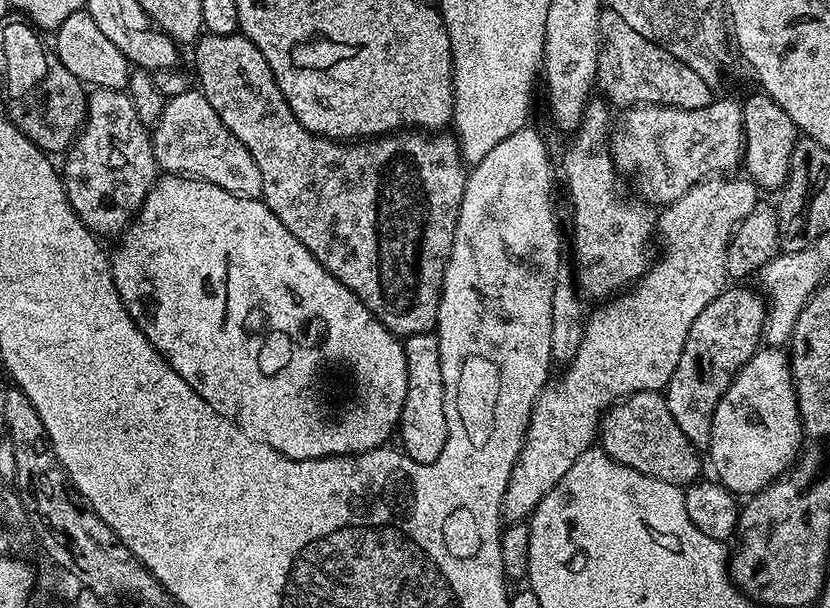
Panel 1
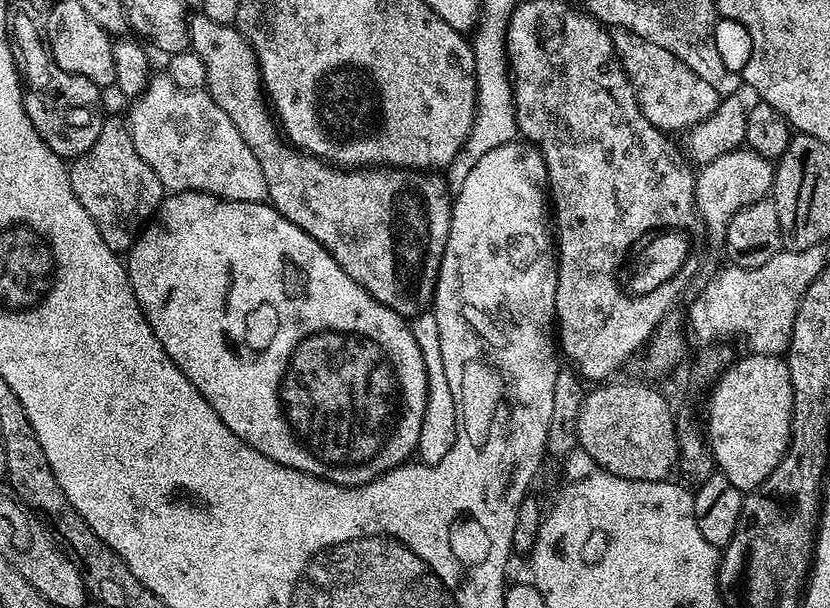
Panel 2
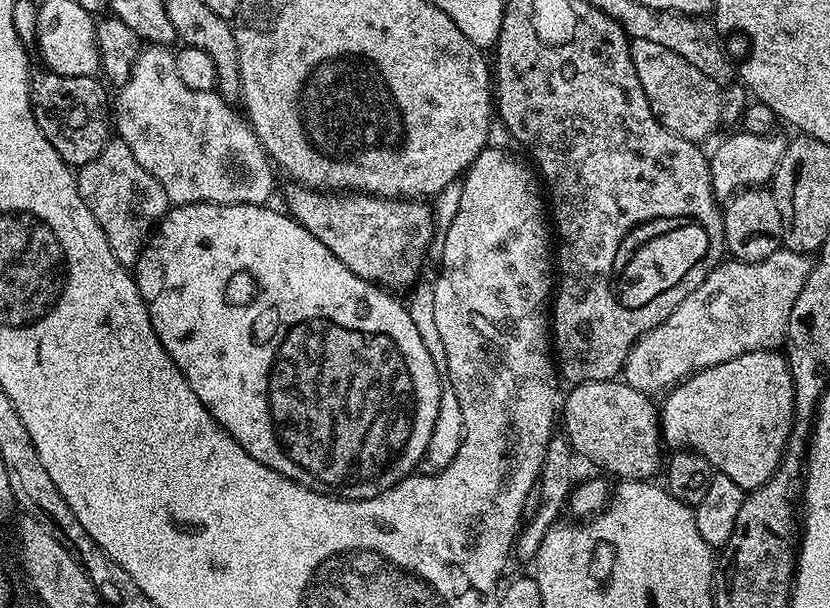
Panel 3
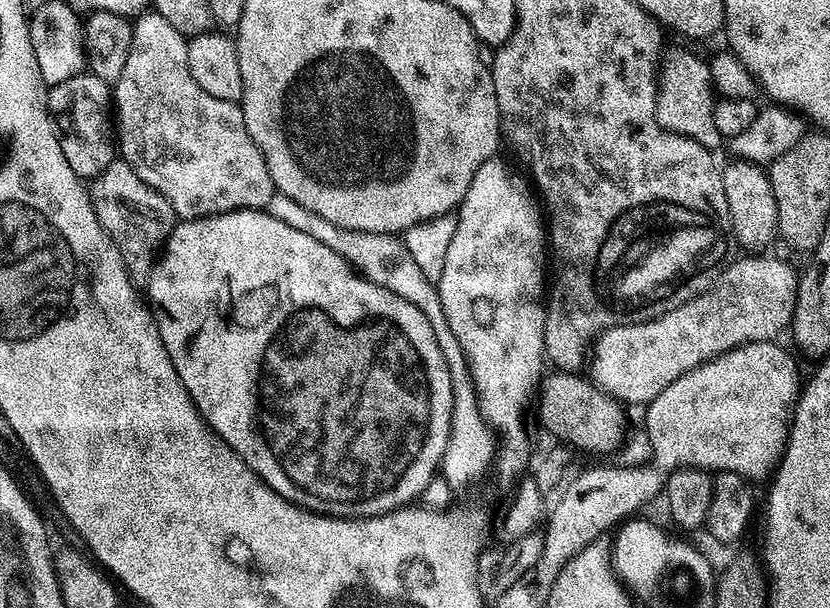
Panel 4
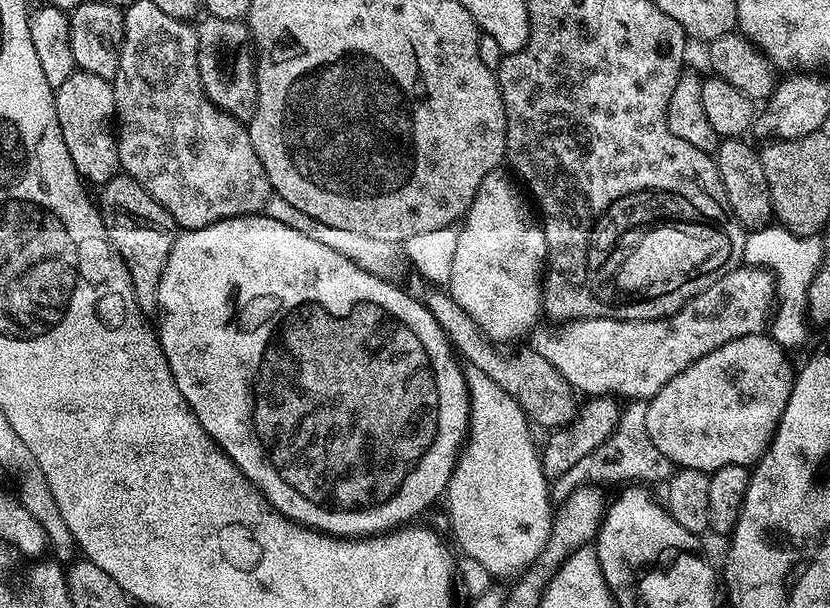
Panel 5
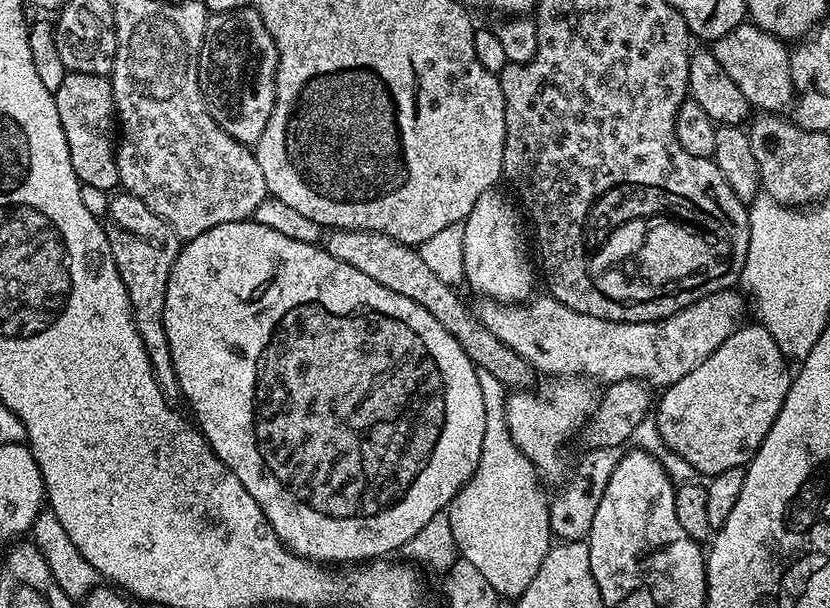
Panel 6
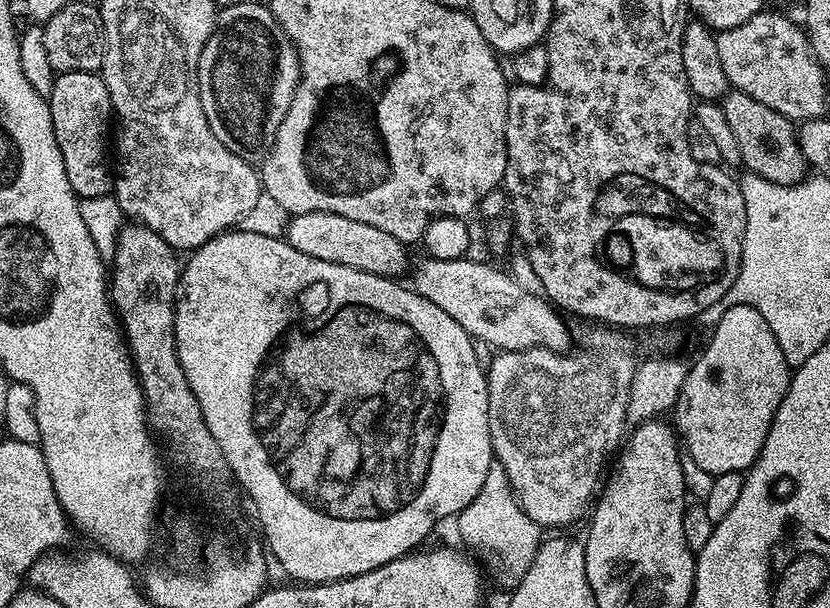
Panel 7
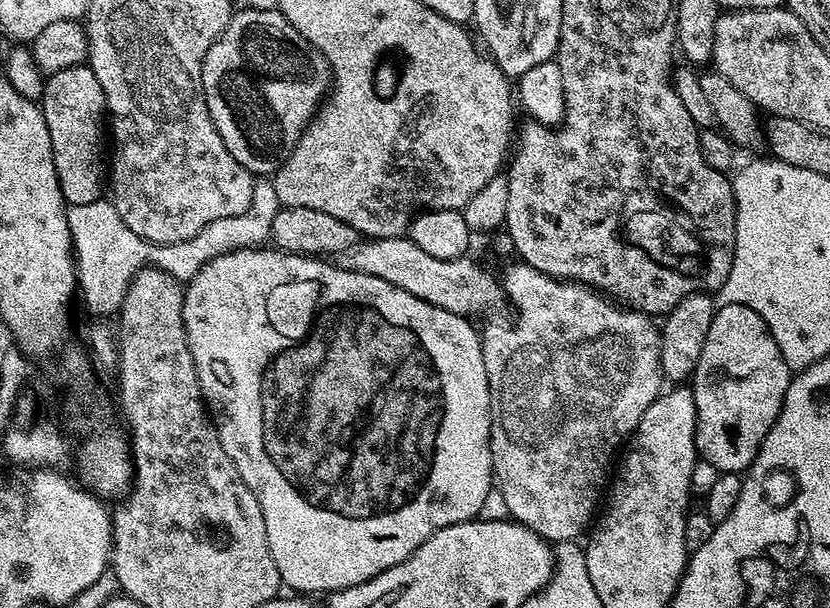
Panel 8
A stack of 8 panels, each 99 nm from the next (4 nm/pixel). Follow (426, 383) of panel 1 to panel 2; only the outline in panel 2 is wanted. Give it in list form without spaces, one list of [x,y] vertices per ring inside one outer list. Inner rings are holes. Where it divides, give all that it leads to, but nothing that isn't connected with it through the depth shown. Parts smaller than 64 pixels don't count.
[[[425,310],[415,317],[410,324],[414,334],[414,342],[418,342],[418,350],[422,350],[422,362],[426,366],[428,393],[426,394],[426,410],[422,418],[422,430],[418,434],[416,452],[425,464],[437,464],[450,454],[450,446],[454,446],[456,437],[456,407],[450,394],[450,382],[446,382],[446,366],[442,362],[442,338],[438,334],[438,322],[431,311]]]

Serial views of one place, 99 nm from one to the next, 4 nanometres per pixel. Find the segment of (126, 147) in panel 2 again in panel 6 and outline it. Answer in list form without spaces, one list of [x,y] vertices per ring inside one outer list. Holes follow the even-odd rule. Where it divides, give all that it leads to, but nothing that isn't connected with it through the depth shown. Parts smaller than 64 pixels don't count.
[[[120,190],[109,199],[106,224],[112,257],[130,298],[132,320],[136,323],[138,334],[142,334],[142,342],[146,346],[154,378],[165,396],[179,397],[180,383],[166,338],[164,303],[168,279],[182,247],[182,241],[174,234],[171,226],[162,218],[158,218],[158,214],[154,214],[154,210],[150,210],[150,206],[146,206],[146,202],[142,202],[142,198],[138,198],[133,192]]]

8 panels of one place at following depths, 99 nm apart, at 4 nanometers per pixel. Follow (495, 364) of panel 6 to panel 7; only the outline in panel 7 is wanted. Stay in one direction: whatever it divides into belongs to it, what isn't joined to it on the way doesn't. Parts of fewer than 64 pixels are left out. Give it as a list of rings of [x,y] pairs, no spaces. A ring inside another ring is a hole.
[[[311,212],[292,216],[287,223],[286,239],[290,246],[294,246],[294,250],[302,250],[302,254],[310,254],[310,258],[322,258],[322,262],[350,266],[375,276],[400,278],[410,268],[409,249],[398,238],[394,238],[394,234],[386,234],[386,230],[370,226],[370,222],[354,222],[354,218],[342,218],[342,214]]]

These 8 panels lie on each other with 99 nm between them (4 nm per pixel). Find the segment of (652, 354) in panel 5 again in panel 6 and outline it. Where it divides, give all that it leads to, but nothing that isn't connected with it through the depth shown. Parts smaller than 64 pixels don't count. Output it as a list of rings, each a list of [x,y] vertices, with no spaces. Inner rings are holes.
[[[736,290],[715,292],[678,310],[665,320],[651,320],[641,324],[623,324],[594,318],[590,314],[578,314],[562,306],[562,302],[558,302],[553,296],[538,296],[519,304],[498,304],[495,300],[481,299],[478,319],[482,326],[486,326],[486,330],[490,330],[490,334],[494,334],[494,338],[510,346],[537,373],[552,372],[548,374],[555,374],[560,378],[587,378],[592,382],[643,380],[652,386],[667,386],[678,382],[678,378],[686,378],[686,374],[690,374],[694,366],[702,366],[702,362],[706,362],[706,358],[710,358],[710,354],[718,350],[718,346],[722,346],[722,342],[726,342],[726,338],[730,338],[730,334],[741,327],[745,319],[745,297]]]

